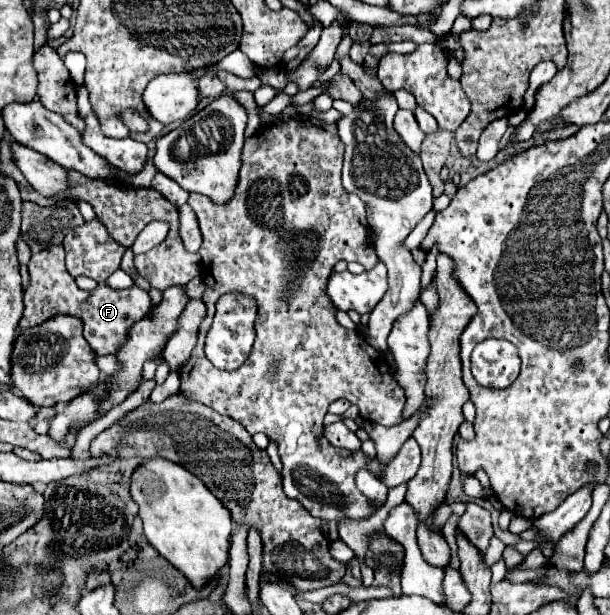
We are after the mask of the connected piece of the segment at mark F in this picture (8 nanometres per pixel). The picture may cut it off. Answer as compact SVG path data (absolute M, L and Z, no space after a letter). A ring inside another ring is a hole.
M51 246L39 254L33 254L28 264L28 272L31 274L31 284L23 292L25 314L19 326L29 328L31 324L39 324L55 314L77 316L83 320L85 340L97 354L115 354L119 342L123 342L123 336L127 334L127 328L135 320L143 318L151 306L149 294L139 286L131 286L127 290L113 290L107 284L101 284L91 292L81 290L65 268L65 250L61 246Z

